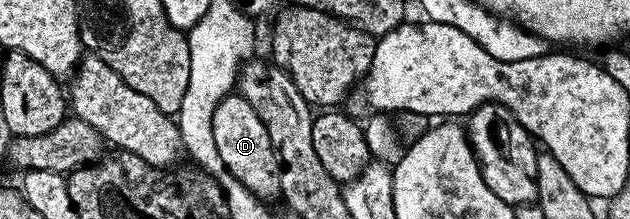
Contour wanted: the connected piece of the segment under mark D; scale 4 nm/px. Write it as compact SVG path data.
M231 94L216 106L212 114L212 135L216 137L216 151L224 162L227 172L234 177L254 196L263 202L270 202L280 192L280 174L282 166L278 163L278 151L272 146L272 138L268 138L268 130L264 122L252 110L241 94Z

